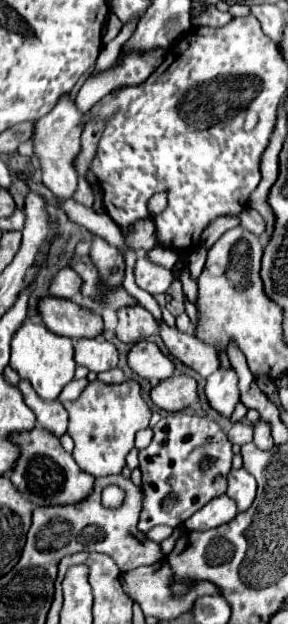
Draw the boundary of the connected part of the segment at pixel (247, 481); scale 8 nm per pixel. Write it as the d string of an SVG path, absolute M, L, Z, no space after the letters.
M231 468L227 476L227 484L229 484L227 496L231 496L237 502L239 512L245 512L255 498L255 490L257 490L255 478L245 468L237 468L237 470Z

